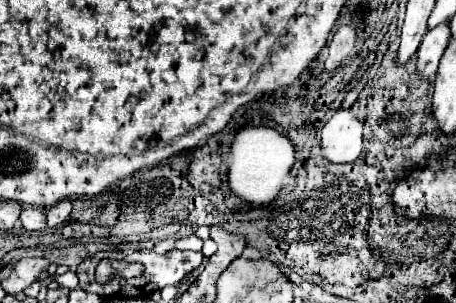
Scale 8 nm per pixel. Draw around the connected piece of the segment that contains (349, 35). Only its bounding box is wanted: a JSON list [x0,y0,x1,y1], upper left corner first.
[324,25,356,71]

